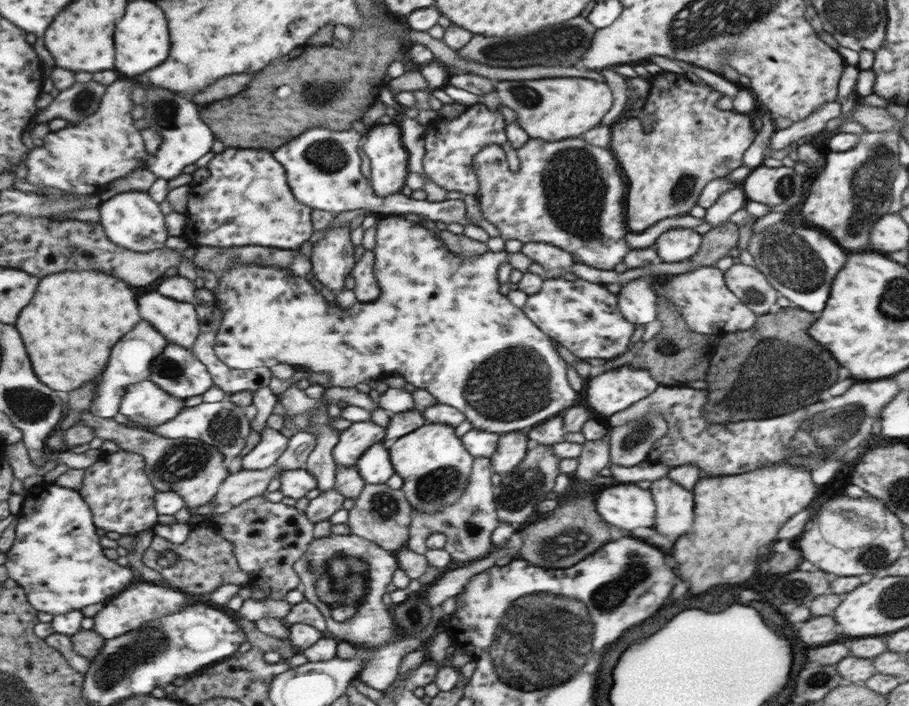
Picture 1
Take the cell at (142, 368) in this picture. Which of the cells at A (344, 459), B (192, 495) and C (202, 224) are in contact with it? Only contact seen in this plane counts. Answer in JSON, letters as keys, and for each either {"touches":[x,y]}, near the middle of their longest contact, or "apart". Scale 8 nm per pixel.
{"A":"apart","B":{"touches":[100,416]},"C":"apart"}

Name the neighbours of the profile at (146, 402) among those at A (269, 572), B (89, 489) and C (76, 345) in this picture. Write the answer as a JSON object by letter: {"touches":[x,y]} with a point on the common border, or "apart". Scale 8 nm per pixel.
{"A":"apart","B":"apart","C":"apart"}

